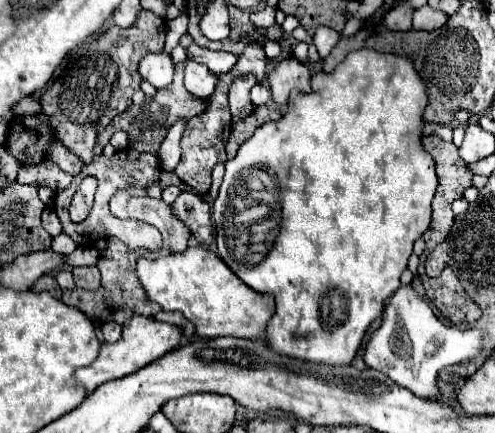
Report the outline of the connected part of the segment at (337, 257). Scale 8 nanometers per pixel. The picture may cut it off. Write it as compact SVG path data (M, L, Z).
M360 49L346 55L346 59L332 73L312 75L312 93L290 93L288 111L278 121L270 121L254 131L254 135L244 141L234 159L224 163L226 175L220 193L212 205L212 219L216 225L216 245L224 263L254 291L272 293L276 299L276 315L268 323L266 343L282 353L304 361L326 363L326 365L346 365L354 359L360 341L368 325L382 313L382 301L390 297L400 287L400 275L408 267L408 257L416 239L424 235L430 227L430 203L434 199L438 177L434 171L432 155L422 147L422 111L428 105L426 83L412 65L412 59L404 55L382 55L374 49Z

